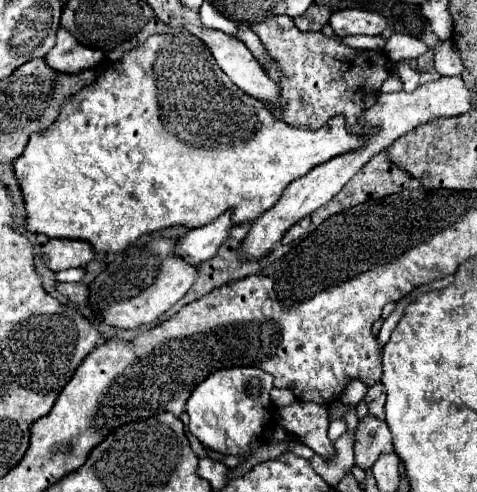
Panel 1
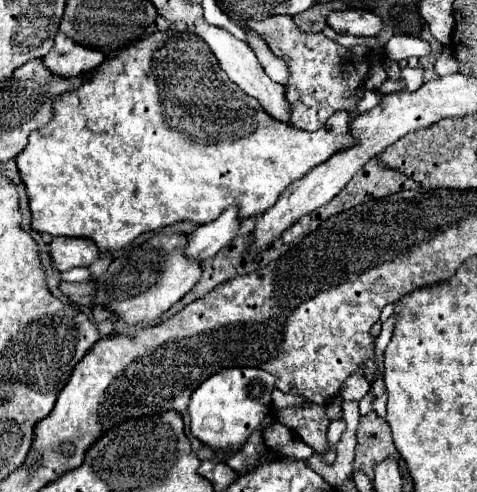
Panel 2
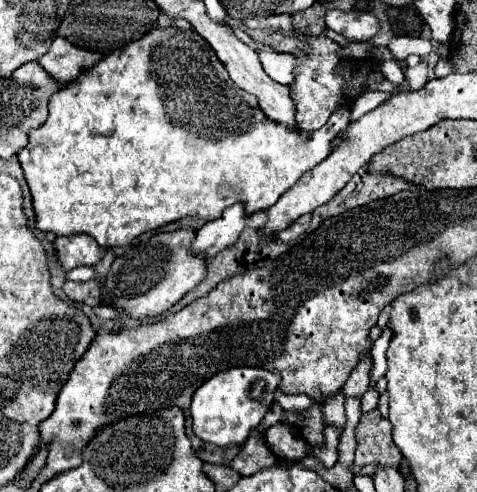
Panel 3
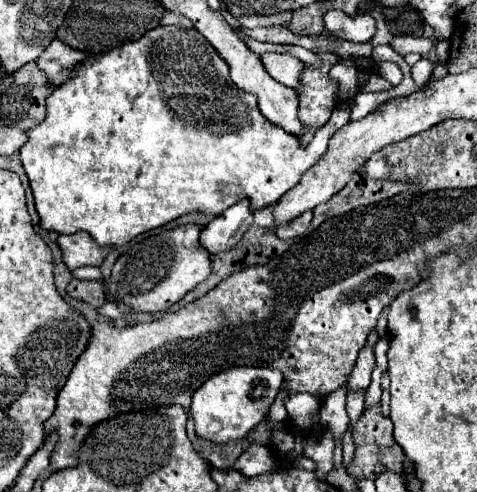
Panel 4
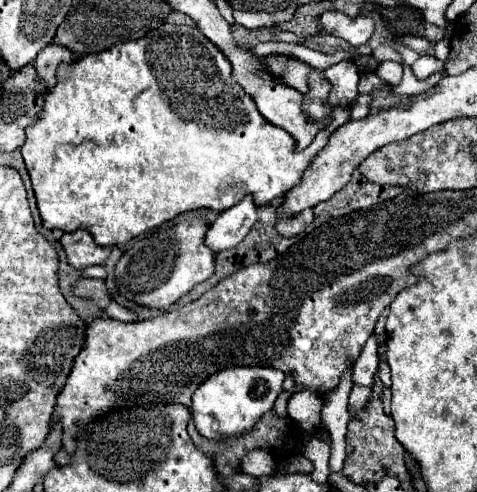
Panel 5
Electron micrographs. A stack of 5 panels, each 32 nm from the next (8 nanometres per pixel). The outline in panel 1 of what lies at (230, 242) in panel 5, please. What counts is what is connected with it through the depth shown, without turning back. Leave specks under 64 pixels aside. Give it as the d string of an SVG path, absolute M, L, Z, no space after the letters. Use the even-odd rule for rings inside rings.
M226 210L208 226L200 226L184 234L176 252L190 264L202 264L204 260L210 260L218 252L218 248L230 238L234 226L236 224L232 220L232 210Z

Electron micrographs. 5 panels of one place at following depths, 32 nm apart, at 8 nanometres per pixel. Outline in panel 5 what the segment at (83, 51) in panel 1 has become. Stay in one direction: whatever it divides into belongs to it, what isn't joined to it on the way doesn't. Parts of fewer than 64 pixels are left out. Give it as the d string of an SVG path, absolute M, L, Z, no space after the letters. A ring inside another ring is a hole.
M48 46L44 48L44 52L40 52L40 56L34 60L34 68L36 68L36 76L38 76L38 84L40 90L50 90L56 84L56 68L62 62L70 62L76 56L72 52L68 52L62 46Z

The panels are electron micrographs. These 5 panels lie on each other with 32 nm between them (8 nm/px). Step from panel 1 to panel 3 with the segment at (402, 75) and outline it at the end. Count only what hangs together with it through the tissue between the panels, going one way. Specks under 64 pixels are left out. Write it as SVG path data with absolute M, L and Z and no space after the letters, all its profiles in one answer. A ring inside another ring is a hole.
M422 60L414 68L408 68L406 78L410 80L410 90L420 90L428 82L428 64Z

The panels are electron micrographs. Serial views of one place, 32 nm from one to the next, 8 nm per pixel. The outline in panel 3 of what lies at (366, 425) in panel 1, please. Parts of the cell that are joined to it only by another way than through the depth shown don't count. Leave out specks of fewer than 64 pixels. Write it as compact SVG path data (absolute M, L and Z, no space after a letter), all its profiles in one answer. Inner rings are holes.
M378 408L364 412L356 426L356 458L352 464L352 474L374 476L380 464L392 464L400 468L402 452L392 440L392 424L380 416Z

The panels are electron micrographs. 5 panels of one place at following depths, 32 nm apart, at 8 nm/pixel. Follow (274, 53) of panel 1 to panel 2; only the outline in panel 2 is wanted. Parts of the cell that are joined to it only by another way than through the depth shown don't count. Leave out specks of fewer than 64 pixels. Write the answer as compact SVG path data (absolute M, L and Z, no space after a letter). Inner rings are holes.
M290 16L252 20L252 30L256 30L266 40L276 56L290 60L290 80L286 84L286 96L292 104L292 124L300 130L318 130L336 110L348 110L352 114L360 96L366 90L376 90L386 80L386 72L382 70L384 58L372 56L370 64L368 60L352 62L352 58L346 56L344 46L326 38L322 32L300 32Z

